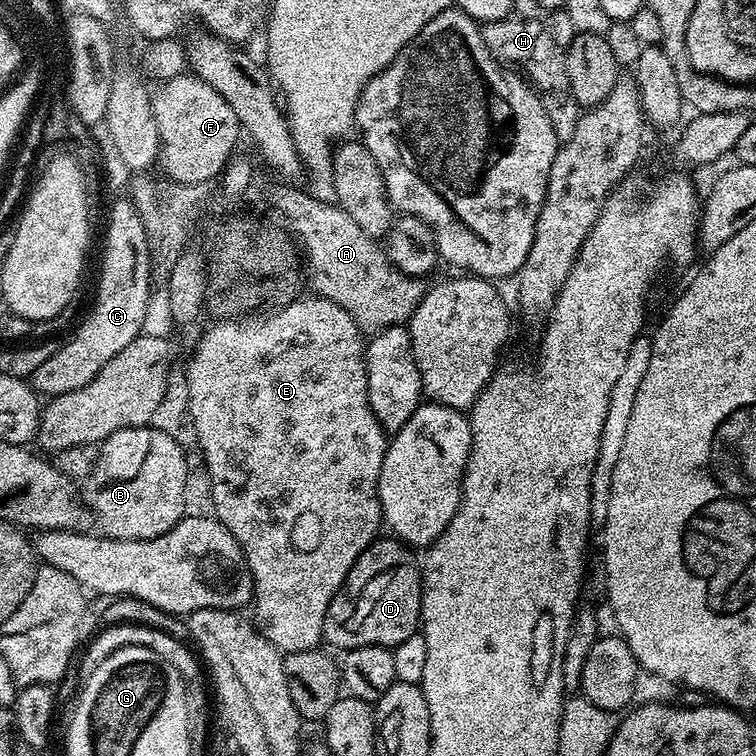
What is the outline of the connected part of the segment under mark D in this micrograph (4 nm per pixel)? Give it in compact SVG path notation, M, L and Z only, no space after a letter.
M377 538L354 562L344 584L334 594L324 619L324 640L339 650L382 646L397 648L420 628L422 568L413 549L398 539Z

